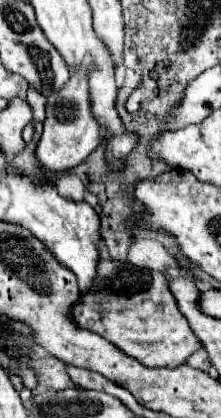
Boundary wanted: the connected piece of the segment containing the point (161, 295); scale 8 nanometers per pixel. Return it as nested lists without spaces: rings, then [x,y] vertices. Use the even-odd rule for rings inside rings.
[[[101,260],[95,290],[81,296],[81,300],[75,304],[73,318],[83,328],[97,332],[119,350],[147,366],[177,368],[185,364],[193,352],[203,348],[179,312],[173,294],[167,288],[165,276],[149,268],[133,266],[131,262]],[[157,304],[163,306],[161,312],[155,310]]]

